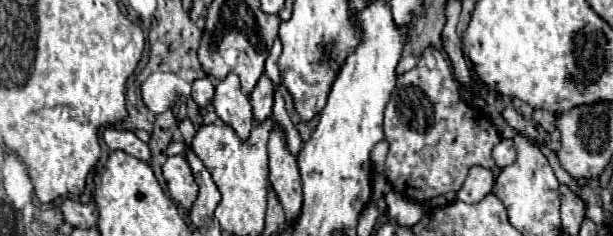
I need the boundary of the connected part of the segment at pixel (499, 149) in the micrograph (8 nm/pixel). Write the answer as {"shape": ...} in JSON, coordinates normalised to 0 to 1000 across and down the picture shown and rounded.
{"shape":[[[819,589],[806,623],[806,682],[812,708],[829,708],[842,682],[842,623],[838,623],[835,589]]]}

